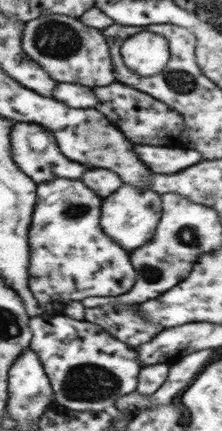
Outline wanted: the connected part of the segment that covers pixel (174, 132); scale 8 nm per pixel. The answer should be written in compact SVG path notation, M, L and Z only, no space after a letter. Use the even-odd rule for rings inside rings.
M118 82L100 87L95 86L93 92L99 100L95 109L100 111L113 125L118 127L119 131L122 131L124 136L135 144L172 148L186 145L184 118L159 99Z

